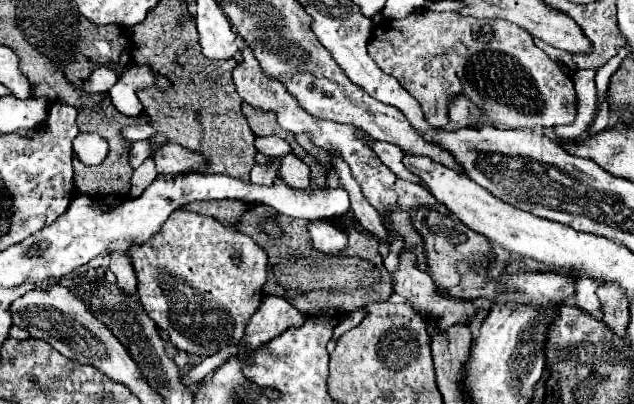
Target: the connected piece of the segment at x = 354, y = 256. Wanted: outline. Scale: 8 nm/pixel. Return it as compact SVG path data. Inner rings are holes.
M258 204L258 206L246 208L246 212L236 224L238 232L250 236L268 254L268 274L266 274L266 284L264 284L266 296L272 294L272 296L286 298L302 314L308 314L308 316L326 314L330 318L340 318L368 302L388 300L392 294L392 278L382 264L382 256L378 254L378 238L366 236L354 228L348 228L342 220L340 220L340 228L348 234L348 246L344 254L328 256L328 254L318 254L310 246L306 220L280 216L268 206ZM264 216L274 216L274 220L284 230L282 238L272 240L270 236L260 232L258 222L262 222Z

